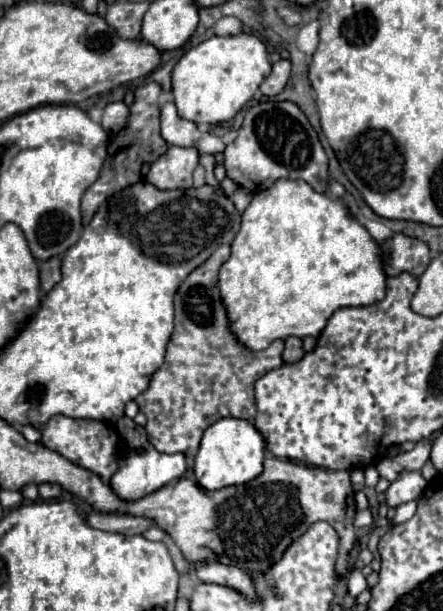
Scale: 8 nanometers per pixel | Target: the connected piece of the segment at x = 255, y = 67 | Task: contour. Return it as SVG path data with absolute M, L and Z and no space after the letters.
M212 36L190 48L172 70L172 94L178 116L196 124L218 124L232 120L238 110L252 100L254 92L268 74L268 52L256 36Z

